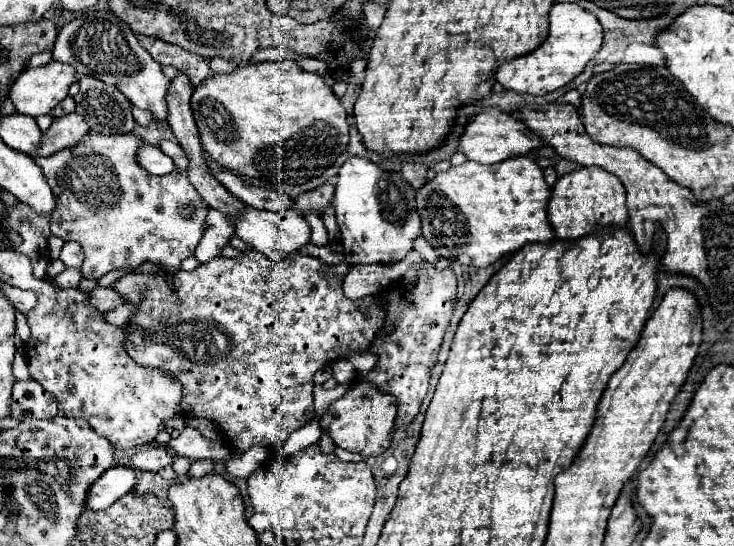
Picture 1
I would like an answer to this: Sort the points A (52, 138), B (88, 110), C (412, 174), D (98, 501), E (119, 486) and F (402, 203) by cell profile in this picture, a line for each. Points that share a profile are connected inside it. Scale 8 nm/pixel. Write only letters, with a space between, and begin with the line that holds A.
A
B
C
D E
F

